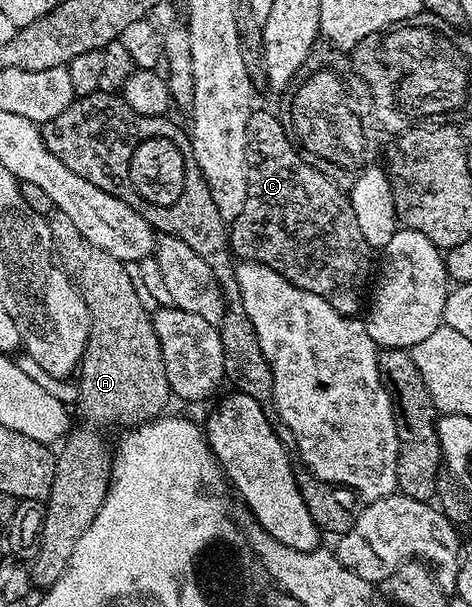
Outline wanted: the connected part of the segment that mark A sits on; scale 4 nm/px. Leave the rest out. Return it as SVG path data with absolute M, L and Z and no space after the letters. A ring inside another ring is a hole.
M53 211L47 221L57 261L82 294L86 310L90 310L92 329L84 359L80 361L80 385L76 388L81 418L92 424L123 426L149 424L160 419L165 415L168 399L172 400L174 395L167 380L166 362L153 317L144 309L145 297L133 273L132 276L128 273L129 265L106 254L106 250L98 250L94 242L86 242L82 230L66 214Z

